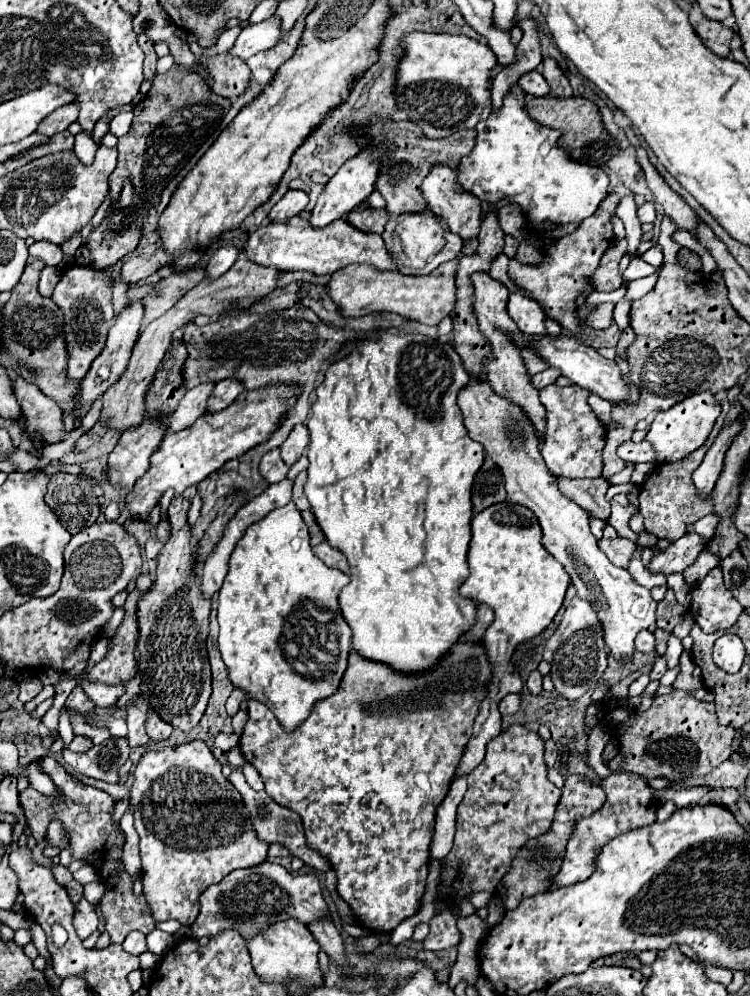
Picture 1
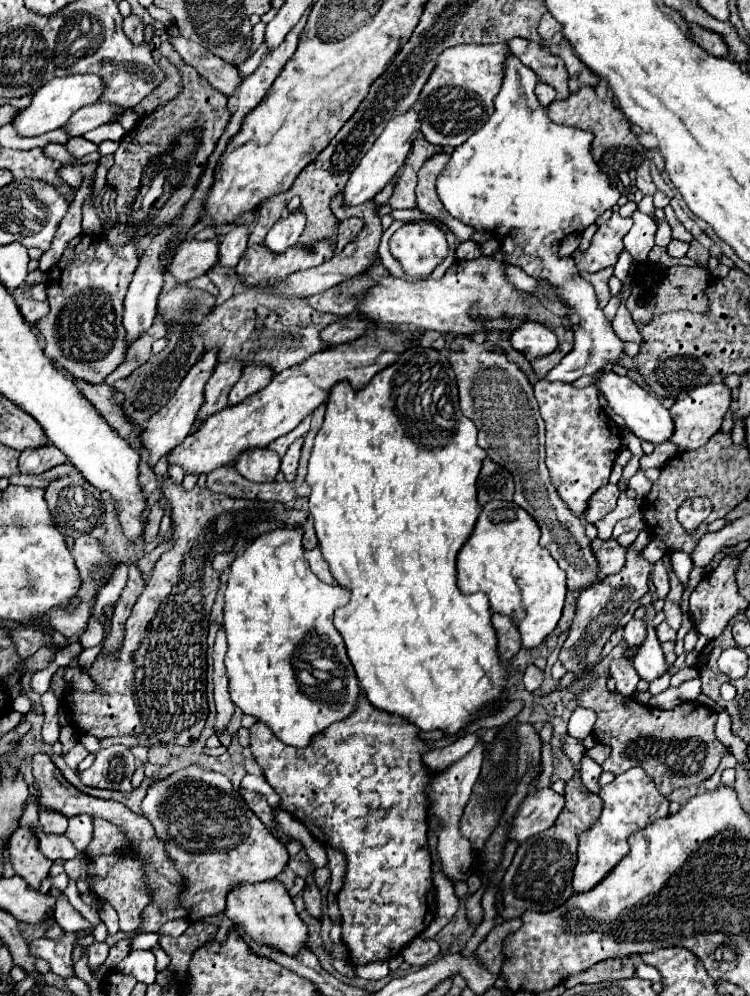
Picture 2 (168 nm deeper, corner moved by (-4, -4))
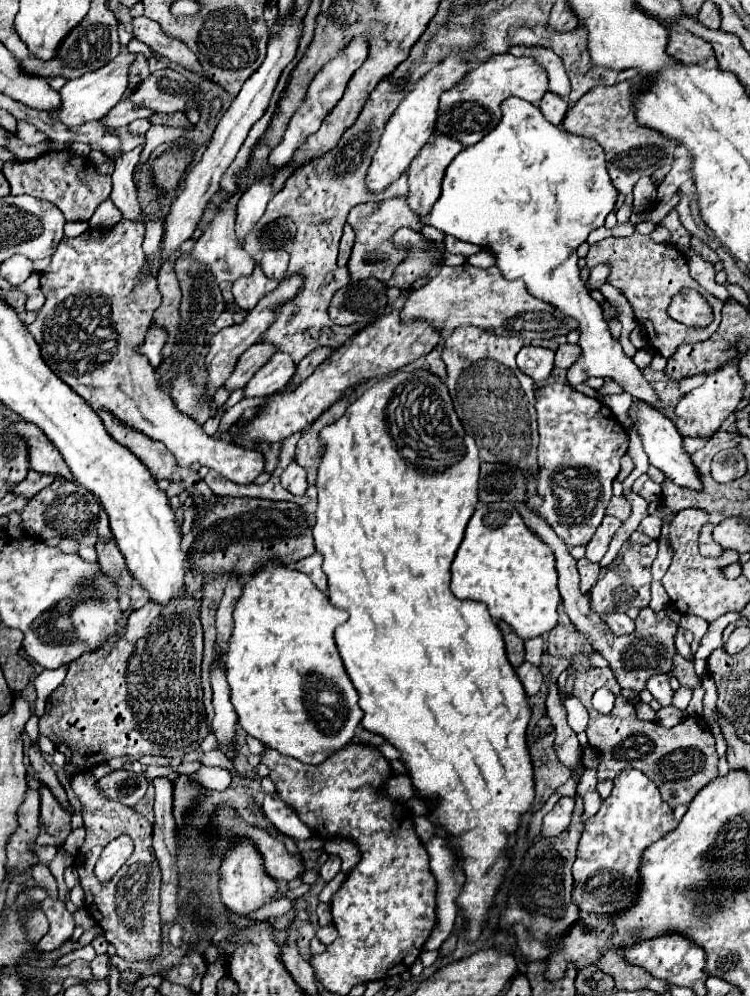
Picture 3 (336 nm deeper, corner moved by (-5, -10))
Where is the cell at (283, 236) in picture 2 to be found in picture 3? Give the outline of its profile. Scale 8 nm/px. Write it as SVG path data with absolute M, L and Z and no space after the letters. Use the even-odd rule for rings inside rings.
M285 248L265 250L261 258L261 268L269 278L283 278L289 262L289 252Z

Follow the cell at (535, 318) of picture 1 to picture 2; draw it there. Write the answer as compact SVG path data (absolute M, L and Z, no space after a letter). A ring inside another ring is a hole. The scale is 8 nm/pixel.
M528 322L528 324L522 324L522 328L512 332L510 344L516 352L522 352L528 362L532 362L536 358L542 358L554 352L558 342L556 342L556 334L548 330L544 324Z

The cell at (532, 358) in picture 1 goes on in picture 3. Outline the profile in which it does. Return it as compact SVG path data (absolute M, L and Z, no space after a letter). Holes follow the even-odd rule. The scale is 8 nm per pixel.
M563 344L555 352L555 368L567 368L575 358L579 356L579 346L577 344Z

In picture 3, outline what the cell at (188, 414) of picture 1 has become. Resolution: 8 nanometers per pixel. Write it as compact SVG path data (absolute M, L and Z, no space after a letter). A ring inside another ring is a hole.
M257 342L249 350L245 350L241 354L241 358L237 360L235 370L223 384L225 390L235 392L235 390L243 388L249 382L249 378L255 374L255 370L259 370L267 362L267 358L271 358L271 354L275 354L275 348L267 346L267 342Z

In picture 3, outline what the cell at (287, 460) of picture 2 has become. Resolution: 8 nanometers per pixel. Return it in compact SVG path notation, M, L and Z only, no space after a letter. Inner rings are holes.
M295 460L283 470L281 474L281 486L287 488L295 496L303 496L307 490L307 480L305 480L305 468L301 468Z

